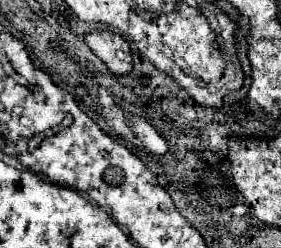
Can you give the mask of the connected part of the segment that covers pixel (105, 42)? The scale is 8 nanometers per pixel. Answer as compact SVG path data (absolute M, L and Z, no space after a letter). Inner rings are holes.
M92 31L86 35L86 43L96 57L116 75L128 75L132 71L132 53L126 39L112 31Z

